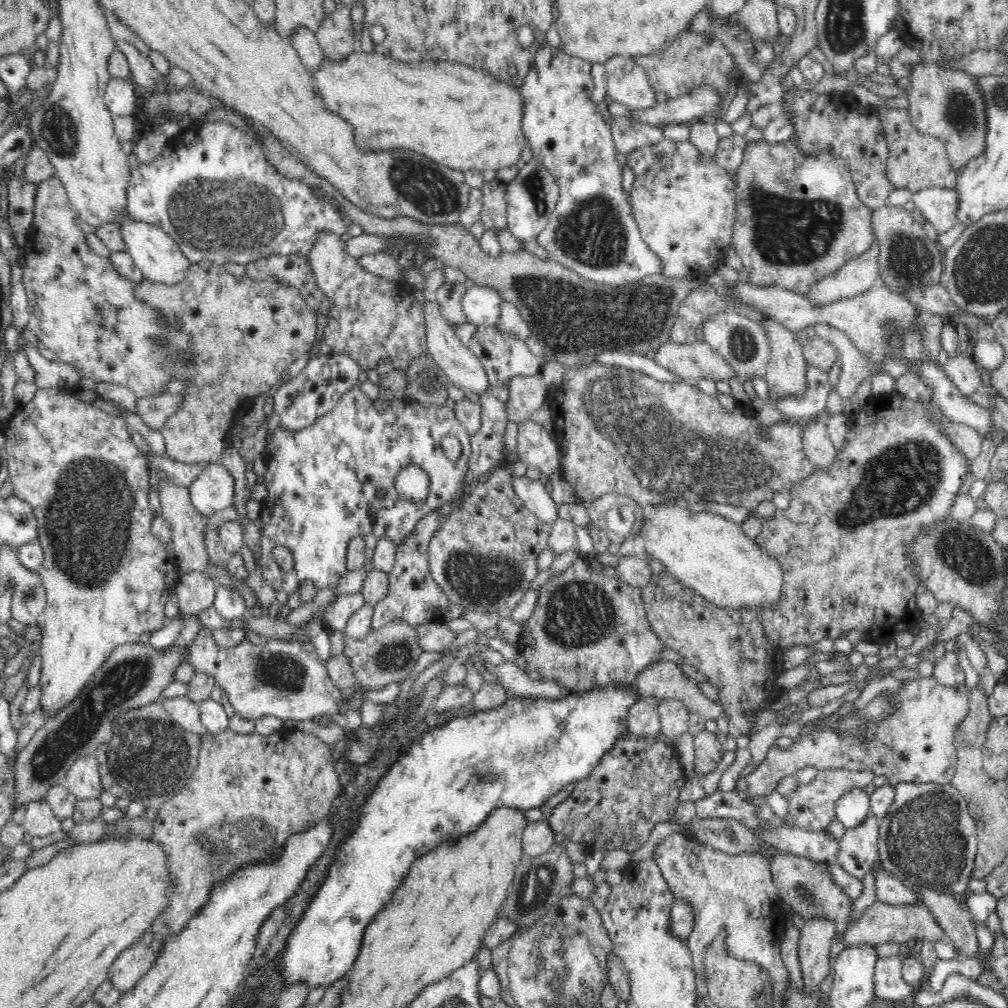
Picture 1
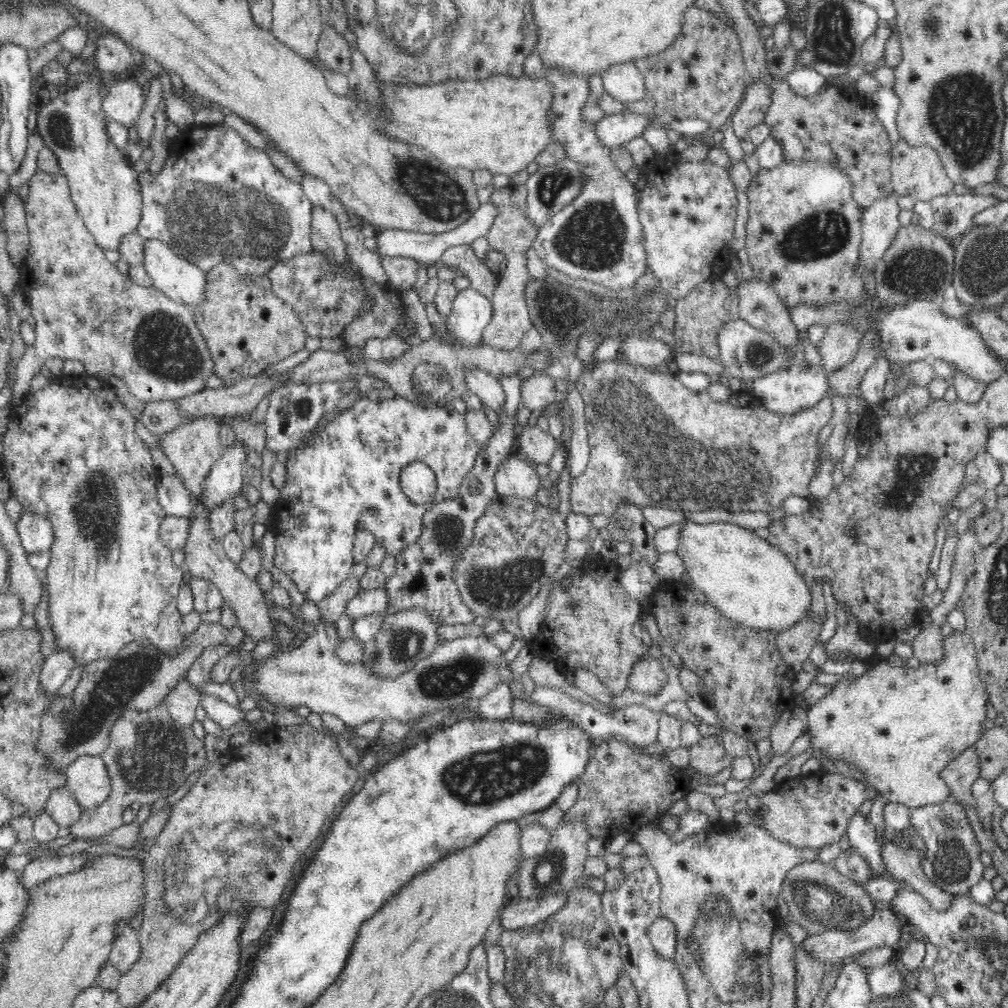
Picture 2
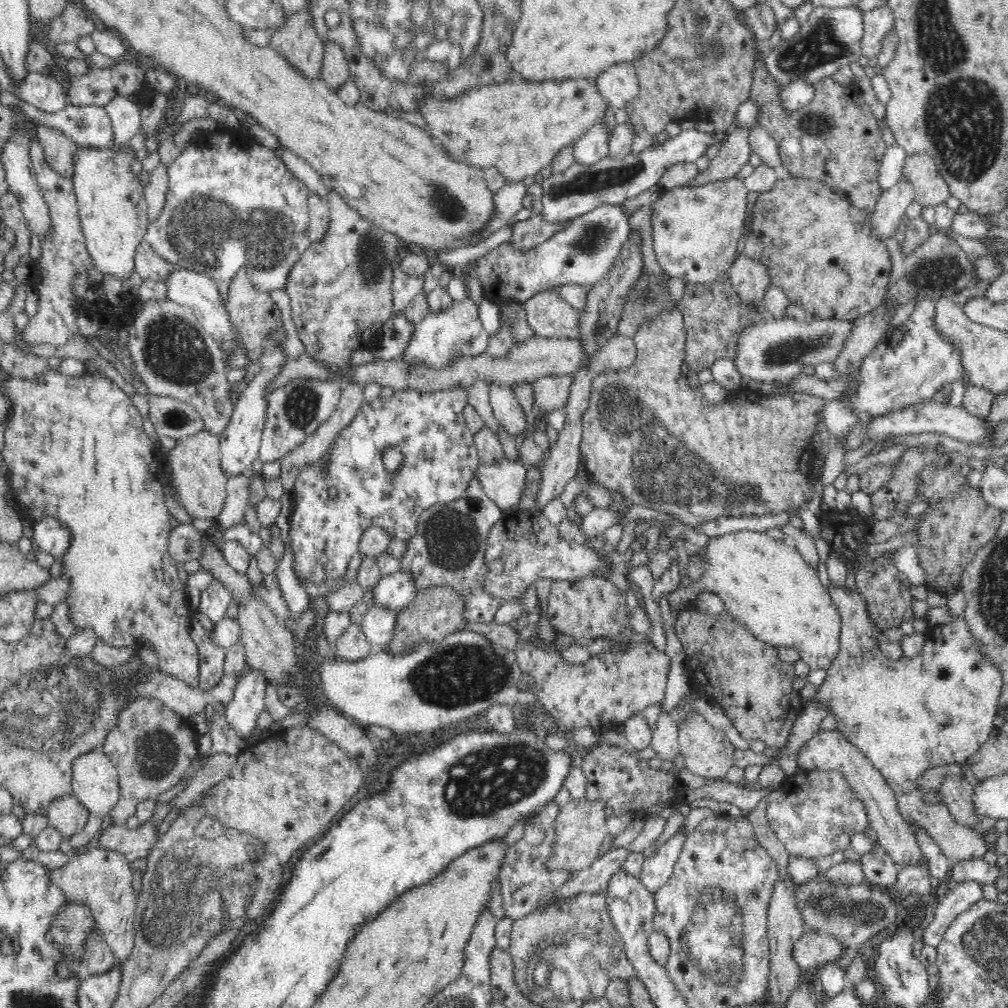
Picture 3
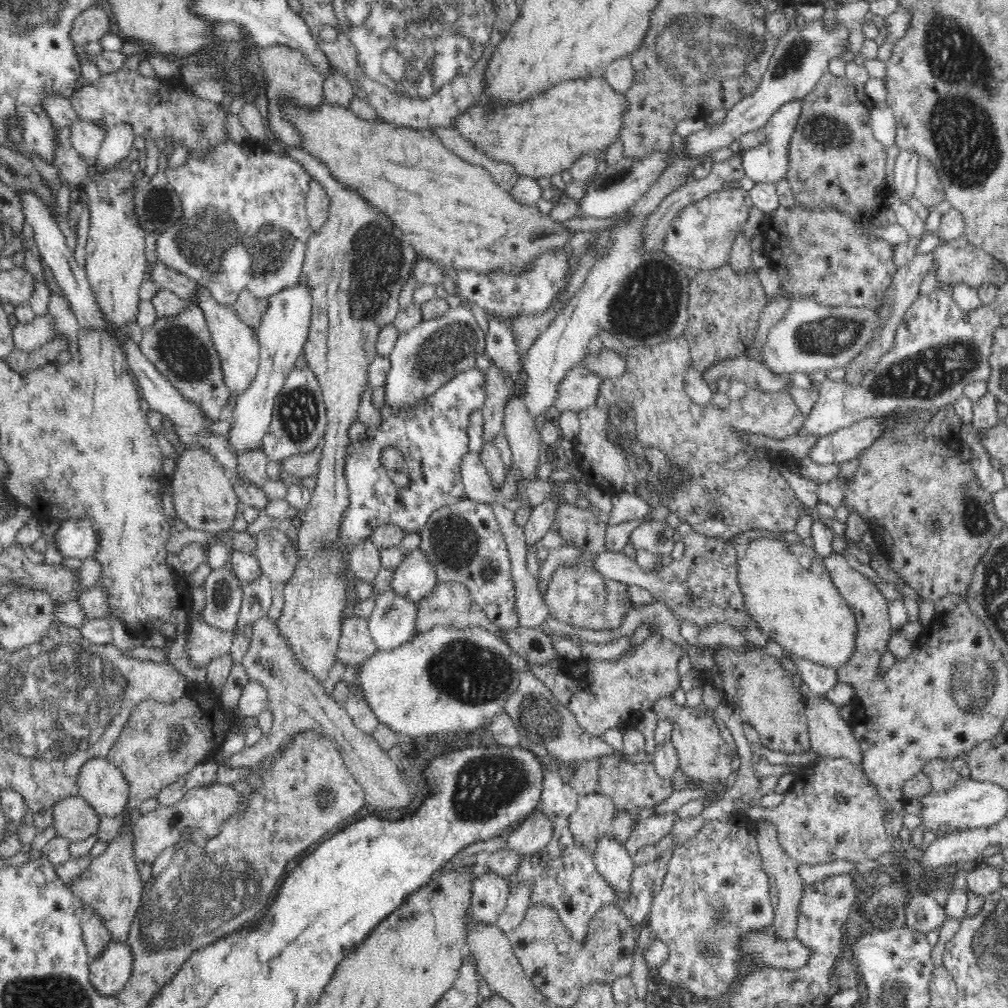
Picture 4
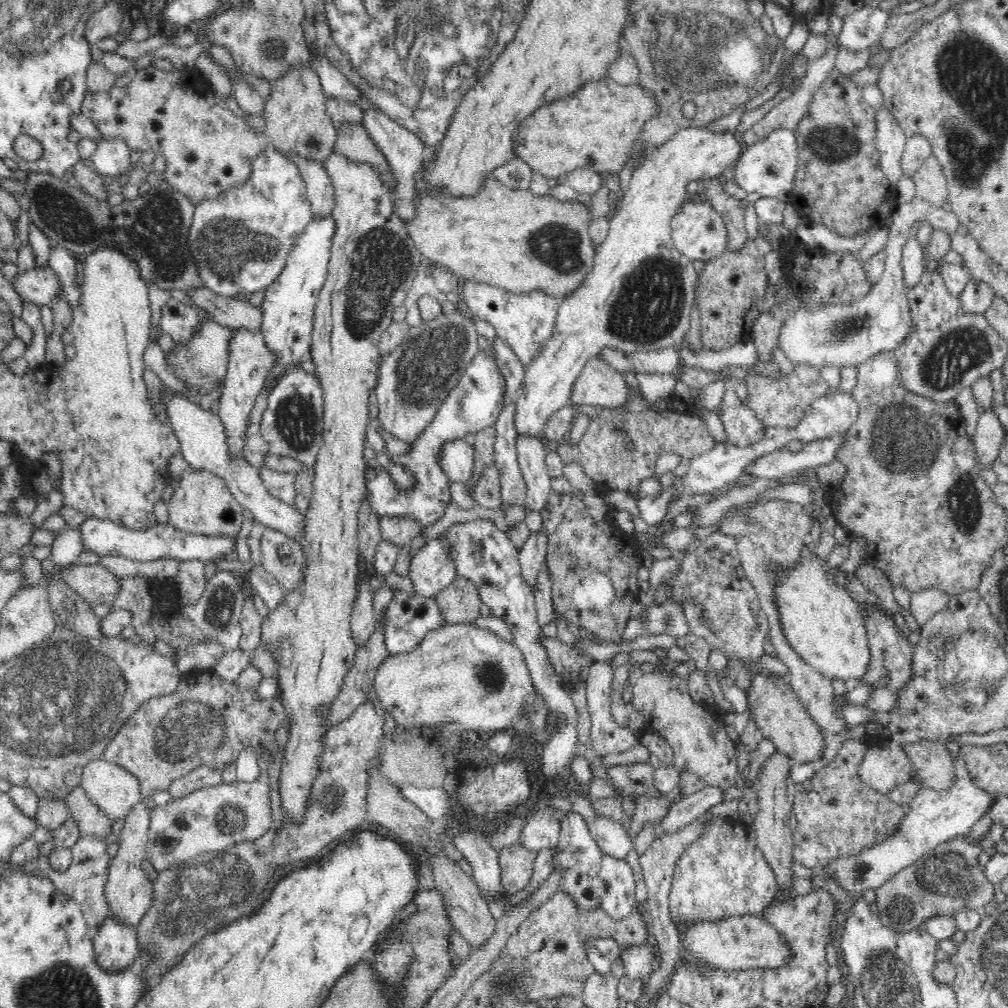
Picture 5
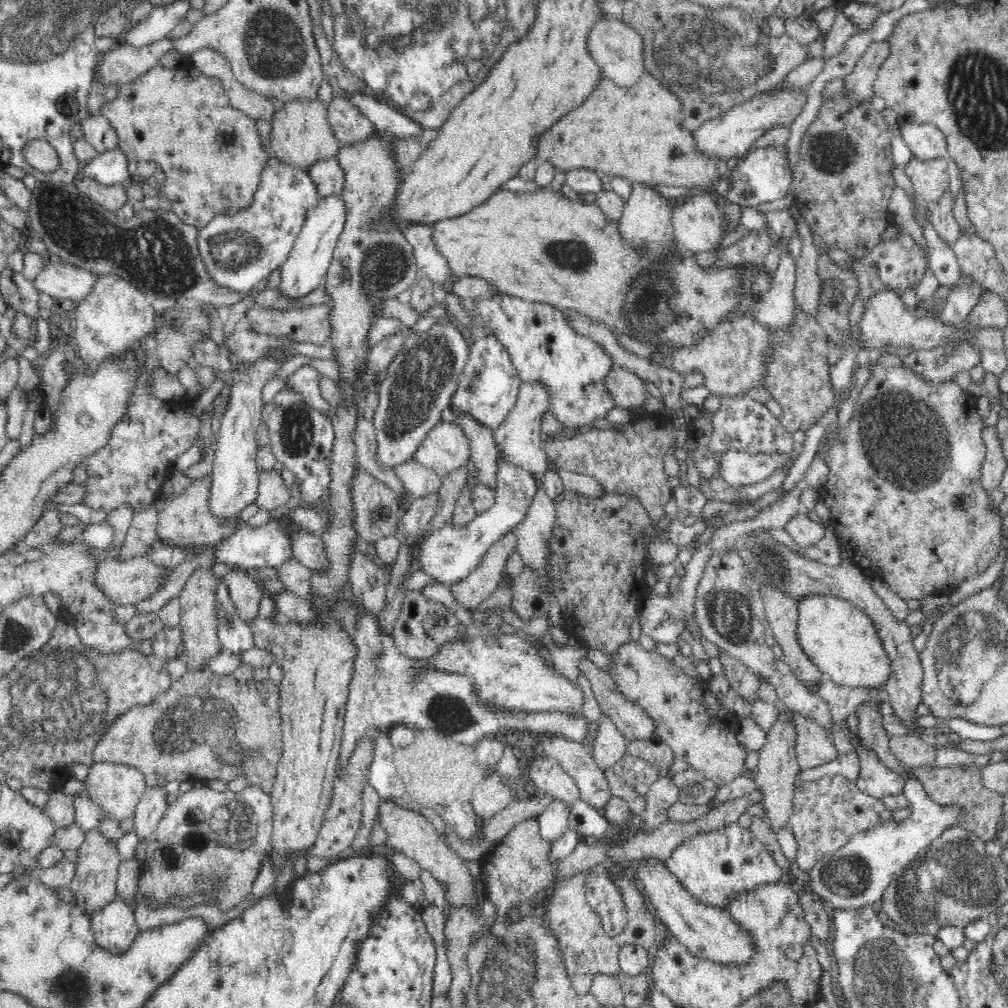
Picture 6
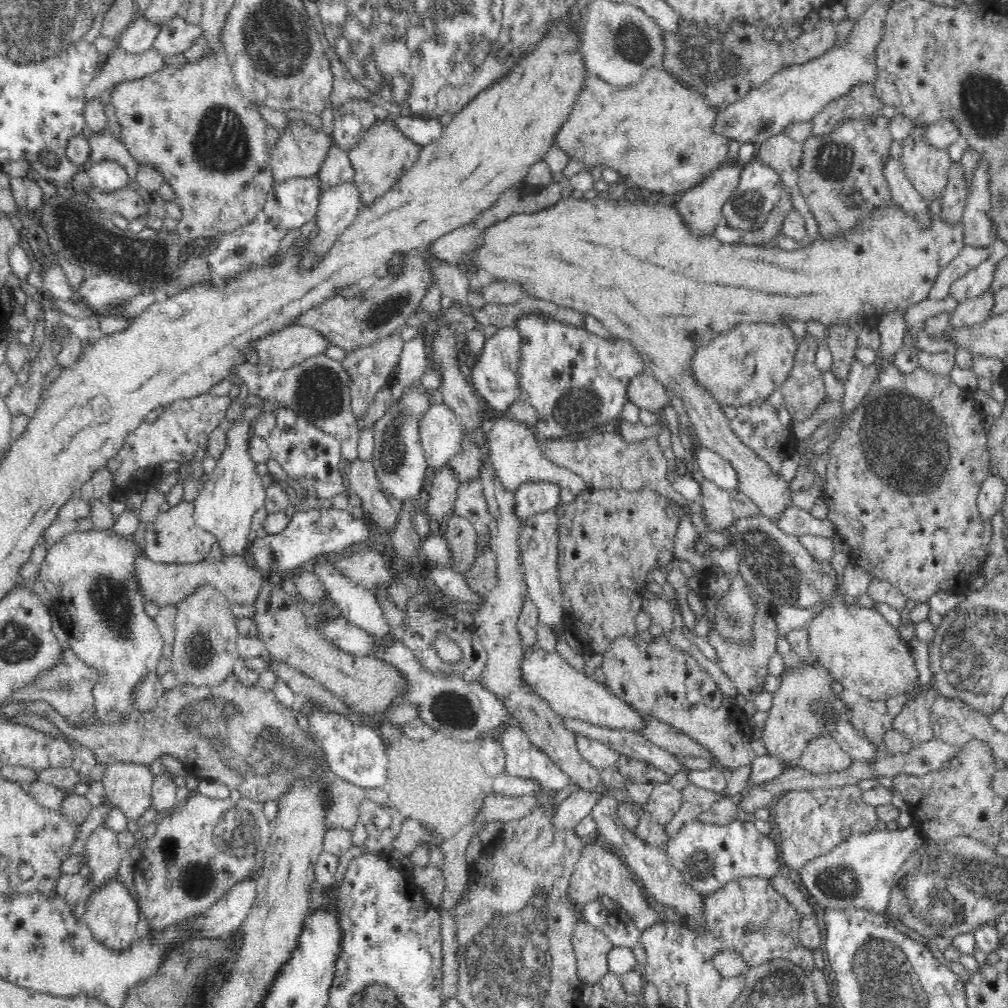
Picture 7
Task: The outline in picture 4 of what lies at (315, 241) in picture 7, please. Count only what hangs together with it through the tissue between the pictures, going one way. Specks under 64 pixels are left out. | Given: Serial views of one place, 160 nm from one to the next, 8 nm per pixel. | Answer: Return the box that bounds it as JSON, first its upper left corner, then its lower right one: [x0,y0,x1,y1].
[226,279,313,456]

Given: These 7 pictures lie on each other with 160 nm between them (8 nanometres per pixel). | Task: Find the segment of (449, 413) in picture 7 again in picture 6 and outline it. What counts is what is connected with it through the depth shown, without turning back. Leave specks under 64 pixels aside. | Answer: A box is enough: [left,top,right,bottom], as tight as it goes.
[412,421,470,477]

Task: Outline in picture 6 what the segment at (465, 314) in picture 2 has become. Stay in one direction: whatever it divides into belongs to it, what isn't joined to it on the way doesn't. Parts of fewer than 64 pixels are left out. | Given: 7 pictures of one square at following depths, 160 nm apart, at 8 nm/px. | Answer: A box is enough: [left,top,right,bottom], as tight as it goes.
[373,320,470,471]

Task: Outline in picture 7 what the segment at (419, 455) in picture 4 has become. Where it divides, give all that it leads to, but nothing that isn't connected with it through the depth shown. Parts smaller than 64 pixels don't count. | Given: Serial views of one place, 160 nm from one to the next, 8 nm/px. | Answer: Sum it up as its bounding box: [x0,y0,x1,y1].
[470,327,520,412]

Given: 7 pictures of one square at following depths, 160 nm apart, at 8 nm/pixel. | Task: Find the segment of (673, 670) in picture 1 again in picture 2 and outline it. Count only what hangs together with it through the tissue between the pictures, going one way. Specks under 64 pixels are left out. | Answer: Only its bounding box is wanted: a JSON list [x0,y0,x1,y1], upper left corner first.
[628,653,667,696]

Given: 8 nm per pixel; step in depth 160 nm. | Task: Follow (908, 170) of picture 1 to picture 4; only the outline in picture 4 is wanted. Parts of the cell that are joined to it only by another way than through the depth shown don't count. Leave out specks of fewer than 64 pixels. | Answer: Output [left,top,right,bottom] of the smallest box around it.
[915,156,945,207]

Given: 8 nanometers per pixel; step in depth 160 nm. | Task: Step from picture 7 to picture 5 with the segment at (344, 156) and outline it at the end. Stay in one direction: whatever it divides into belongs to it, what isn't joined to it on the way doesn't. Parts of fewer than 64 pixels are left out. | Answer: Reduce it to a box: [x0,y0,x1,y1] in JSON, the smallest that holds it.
[289,154,334,218]

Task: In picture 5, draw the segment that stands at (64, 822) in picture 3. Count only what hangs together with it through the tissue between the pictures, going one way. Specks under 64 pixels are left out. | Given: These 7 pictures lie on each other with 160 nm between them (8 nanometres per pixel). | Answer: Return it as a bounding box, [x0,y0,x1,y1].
[66,788,113,837]

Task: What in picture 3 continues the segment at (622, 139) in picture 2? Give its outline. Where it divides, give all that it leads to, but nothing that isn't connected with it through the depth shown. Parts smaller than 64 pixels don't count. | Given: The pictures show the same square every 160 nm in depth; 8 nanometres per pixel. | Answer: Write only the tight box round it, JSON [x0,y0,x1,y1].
[573,120,609,166]

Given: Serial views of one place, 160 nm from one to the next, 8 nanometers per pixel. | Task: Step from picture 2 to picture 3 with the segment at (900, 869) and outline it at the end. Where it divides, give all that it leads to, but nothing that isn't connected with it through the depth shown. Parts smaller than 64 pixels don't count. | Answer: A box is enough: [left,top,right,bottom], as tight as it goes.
[796,730,925,868]

